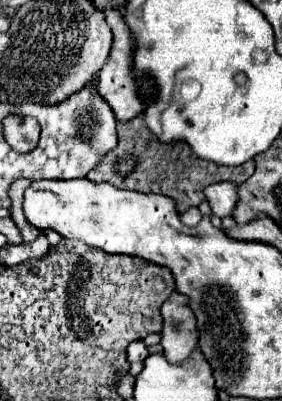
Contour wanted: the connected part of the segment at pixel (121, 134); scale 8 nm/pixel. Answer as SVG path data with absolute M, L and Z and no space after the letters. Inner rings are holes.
M142 115L128 123L118 123L118 139L120 139L118 147L110 151L92 173L88 173L88 179L96 183L110 183L120 189L132 189L132 191L142 191L142 193L164 193L178 203L180 213L184 213L188 207L198 207L204 201L206 185L218 183L218 181L234 181L240 185L254 173L254 161L248 161L240 167L222 167L212 161L200 161L196 155L190 153L188 145L184 147L182 143L172 143L172 145L160 143L156 135L146 127ZM128 153L136 161L134 171L124 177L116 175L116 167L114 167L116 161Z

